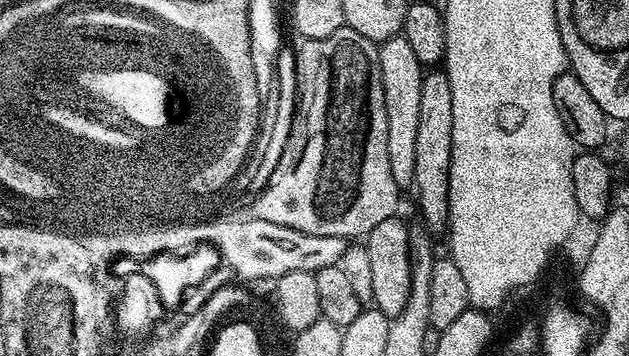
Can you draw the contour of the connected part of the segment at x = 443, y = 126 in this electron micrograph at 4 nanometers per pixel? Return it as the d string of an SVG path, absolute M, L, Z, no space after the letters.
M432 67L422 79L422 95L418 106L418 136L414 158L414 190L420 207L419 220L433 235L443 234L448 224L448 180L452 158L454 103L450 96L450 79L443 68Z

